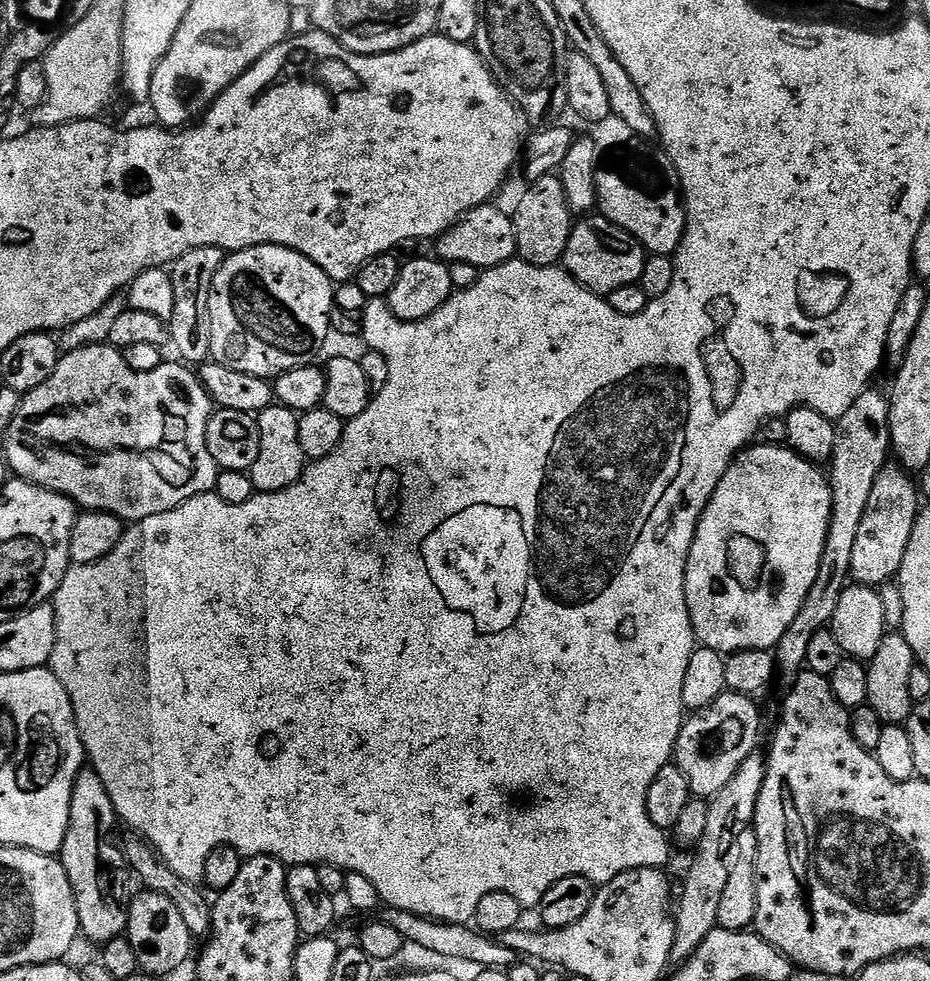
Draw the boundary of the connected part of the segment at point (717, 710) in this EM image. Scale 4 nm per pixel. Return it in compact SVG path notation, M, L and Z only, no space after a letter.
M725 691L708 708L693 711L680 728L674 753L676 767L686 774L693 797L717 796L734 778L738 766L746 762L750 753L757 751L760 740L760 712L751 696Z

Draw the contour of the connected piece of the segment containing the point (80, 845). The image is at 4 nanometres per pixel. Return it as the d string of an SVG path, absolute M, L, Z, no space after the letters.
M91 770L80 771L74 782L70 798L70 822L58 859L74 890L83 939L93 940L97 946L110 943L116 936L125 935L128 927L126 905L130 900L130 869L123 847L118 840L116 844L116 824L118 817L110 802L110 794L106 794L106 786L102 786L102 778L98 778L98 774Z

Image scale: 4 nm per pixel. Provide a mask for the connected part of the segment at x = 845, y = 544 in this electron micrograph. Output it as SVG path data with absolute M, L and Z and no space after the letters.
M872 386L856 399L854 406L850 406L840 420L835 421L834 454L830 461L832 521L822 566L816 584L810 588L810 594L798 612L798 618L790 622L790 630L784 631L774 645L779 675L784 675L788 682L795 681L800 675L806 665L806 649L814 634L831 625L834 610L838 610L838 598L842 598L845 588L849 587L854 538L858 538L858 526L862 522L862 514L866 514L866 502L870 502L870 490L874 490L874 482L878 482L878 474L889 463L892 452L891 409L889 397Z

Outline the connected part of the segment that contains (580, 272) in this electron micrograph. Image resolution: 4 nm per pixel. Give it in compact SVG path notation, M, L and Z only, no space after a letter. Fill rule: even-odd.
M596 214L573 223L570 242L566 242L562 267L584 288L597 296L607 297L622 286L639 284L644 269L646 253L642 245L626 230L614 226L603 216ZM592 219L593 220L588 220Z

